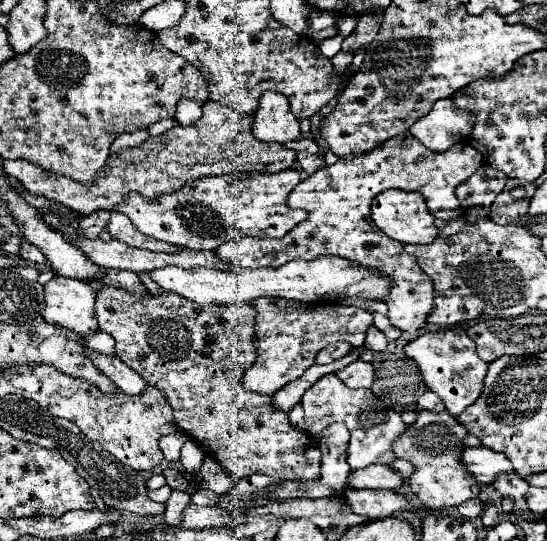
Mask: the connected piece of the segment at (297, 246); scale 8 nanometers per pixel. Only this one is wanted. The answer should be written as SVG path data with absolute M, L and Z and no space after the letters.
M400 134L396 138L390 138L388 142L384 142L384 146L376 146L376 150L370 150L370 154L360 154L358 158L352 158L350 162L340 160L332 166L324 166L322 170L316 170L312 176L308 176L306 180L302 180L290 194L288 198L288 206L292 208L302 208L308 212L308 218L304 222L300 222L296 228L292 228L284 238L242 238L238 242L226 242L222 244L216 254L220 254L220 258L224 258L226 262L232 262L234 266L242 266L242 268L264 268L264 266L272 266L278 268L288 260L294 258L302 258L302 260L312 260L316 256L322 254L332 254L332 256L342 256L348 258L352 262L370 266L370 268L378 268L380 272L384 272L390 280L392 280L392 290L390 296L384 298L386 306L388 306L388 316L392 326L396 326L398 330L410 332L414 334L424 322L428 312L432 310L434 302L434 288L432 288L432 280L420 270L418 262L412 258L412 254L408 254L404 250L404 245L392 238L387 237L370 218L370 204L374 200L376 194L388 190L388 188L404 188L404 190L412 190L412 192L420 192L430 208L430 212L434 212L436 218L440 220L452 220L458 218L462 214L460 210L460 202L454 194L454 188L468 180L474 170L482 164L482 154L476 148L468 148L466 142L462 144L454 144L448 150L436 154L432 150L428 150L422 142L418 142L416 138L412 138L412 134Z

